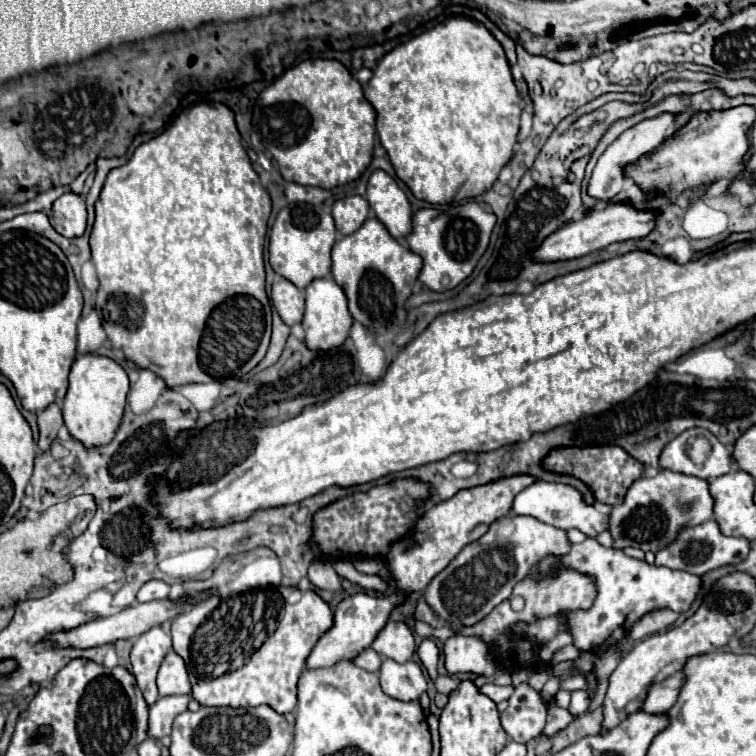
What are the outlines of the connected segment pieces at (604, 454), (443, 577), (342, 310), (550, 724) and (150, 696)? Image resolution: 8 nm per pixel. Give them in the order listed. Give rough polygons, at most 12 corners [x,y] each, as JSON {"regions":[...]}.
{"regions":[[[619,446],[555,448],[543,468],[621,504],[643,464]],[[499,518],[433,576],[439,620],[473,626],[535,560],[563,554],[565,530]],[[333,278],[305,288],[305,344],[331,350],[349,336],[347,296]],[[547,706],[545,734],[553,736],[575,716],[569,710]],[[155,626],[131,650],[133,674],[149,706],[171,636]]]}

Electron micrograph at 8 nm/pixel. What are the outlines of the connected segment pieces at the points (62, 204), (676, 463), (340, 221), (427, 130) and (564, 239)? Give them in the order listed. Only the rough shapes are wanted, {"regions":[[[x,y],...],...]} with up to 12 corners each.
{"regions":[[[61,194],[49,212],[51,226],[81,236],[87,226],[85,200]],[[689,428],[659,456],[659,468],[703,480],[733,466],[705,428]],[[347,196],[333,204],[339,234],[355,232],[369,216],[363,196]],[[448,18],[363,92],[419,200],[491,188],[523,100],[503,46]],[[607,204],[541,242],[535,262],[561,262],[645,238],[655,212]]]}

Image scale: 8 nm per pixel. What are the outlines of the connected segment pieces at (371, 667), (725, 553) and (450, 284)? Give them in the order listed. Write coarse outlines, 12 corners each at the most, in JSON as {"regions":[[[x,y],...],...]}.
{"regions":[[[363,650],[351,662],[363,670],[379,670],[379,654]],[[715,520],[683,528],[655,554],[657,566],[701,576],[743,562],[747,538]],[[483,204],[421,208],[407,244],[435,292],[463,282],[489,244]]]}

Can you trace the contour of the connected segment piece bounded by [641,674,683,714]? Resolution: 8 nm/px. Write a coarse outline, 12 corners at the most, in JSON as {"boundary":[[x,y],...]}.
{"boundary":[[677,674],[651,684],[641,712],[659,714],[675,704]]}

